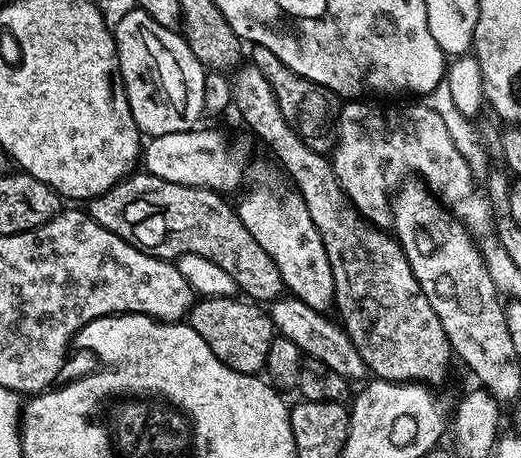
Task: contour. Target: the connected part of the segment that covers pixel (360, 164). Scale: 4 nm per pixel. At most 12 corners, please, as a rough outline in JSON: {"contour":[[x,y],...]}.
{"contour":[[352,98],[330,159],[369,224],[384,176],[417,172],[465,225],[489,215],[477,177],[425,102]]}

